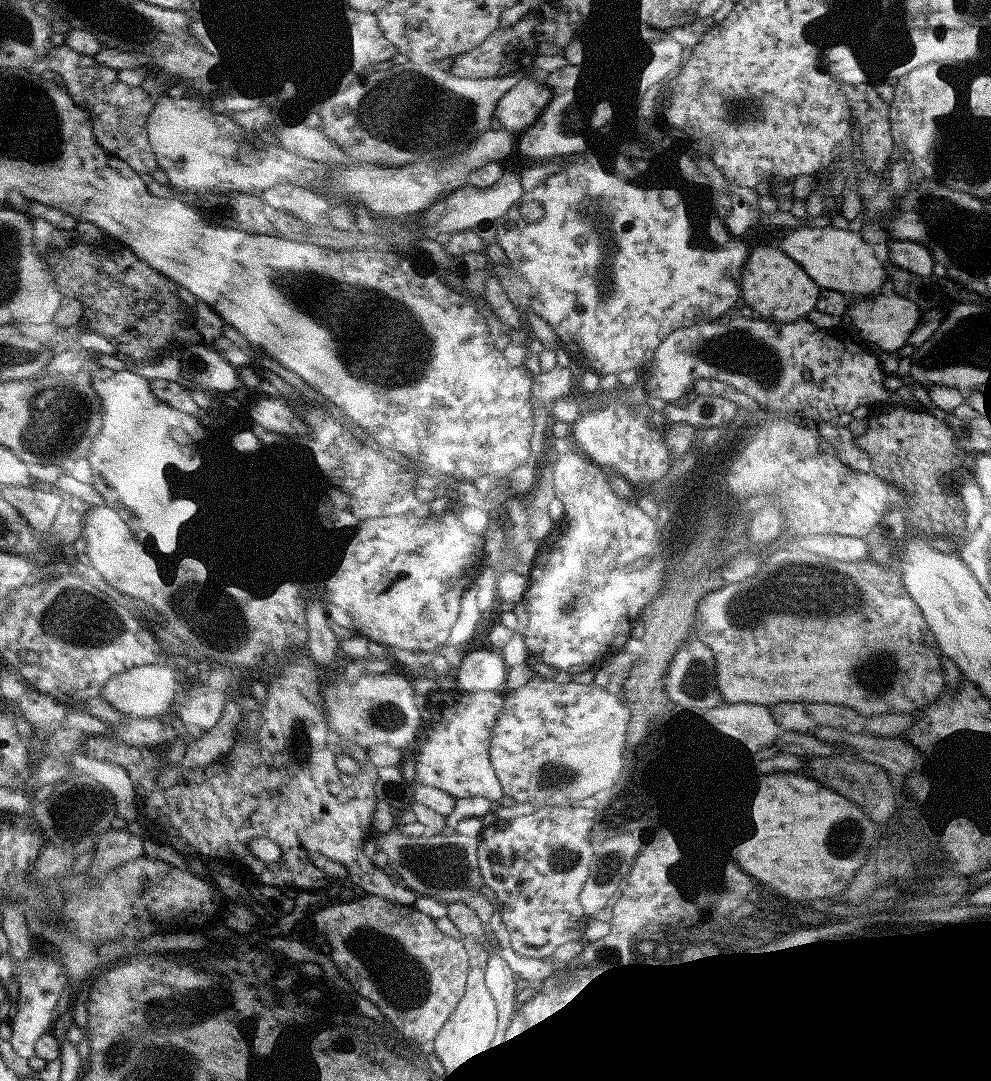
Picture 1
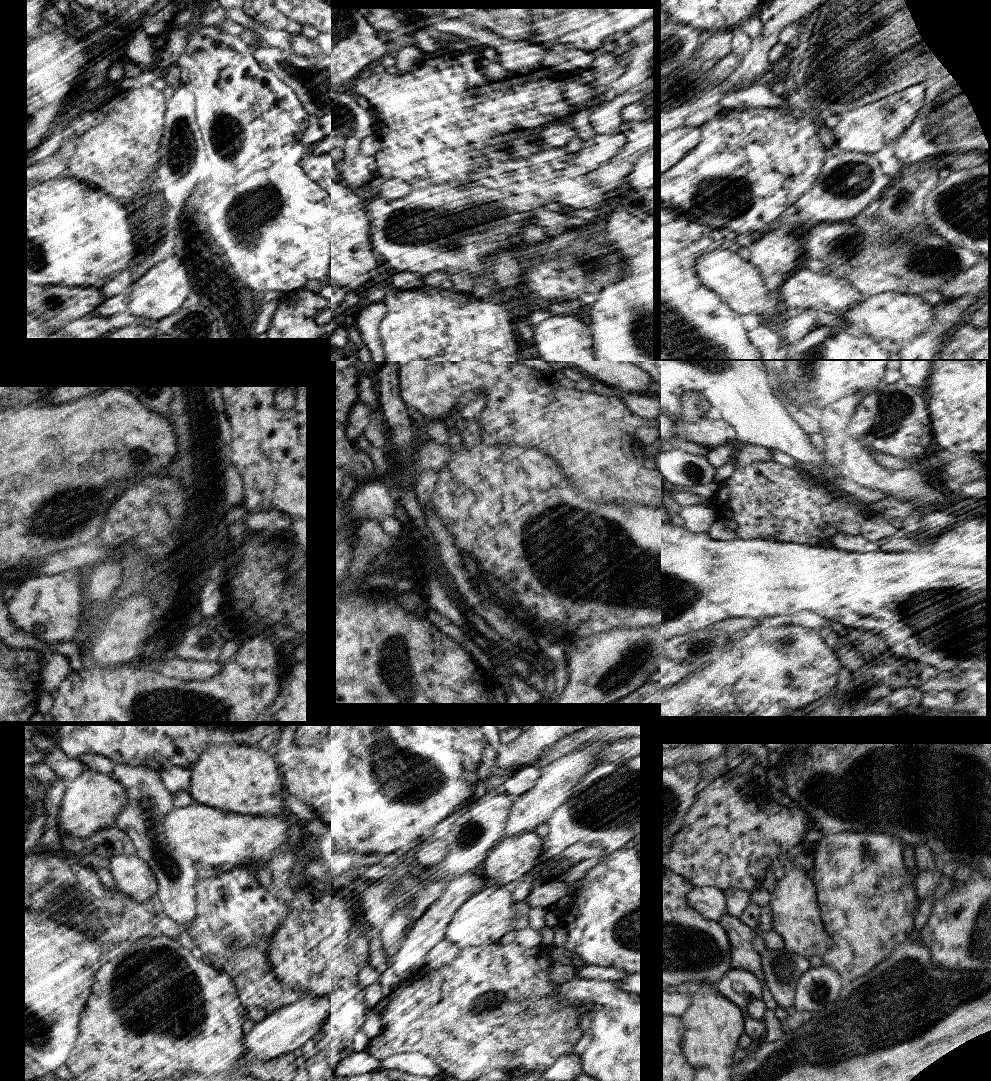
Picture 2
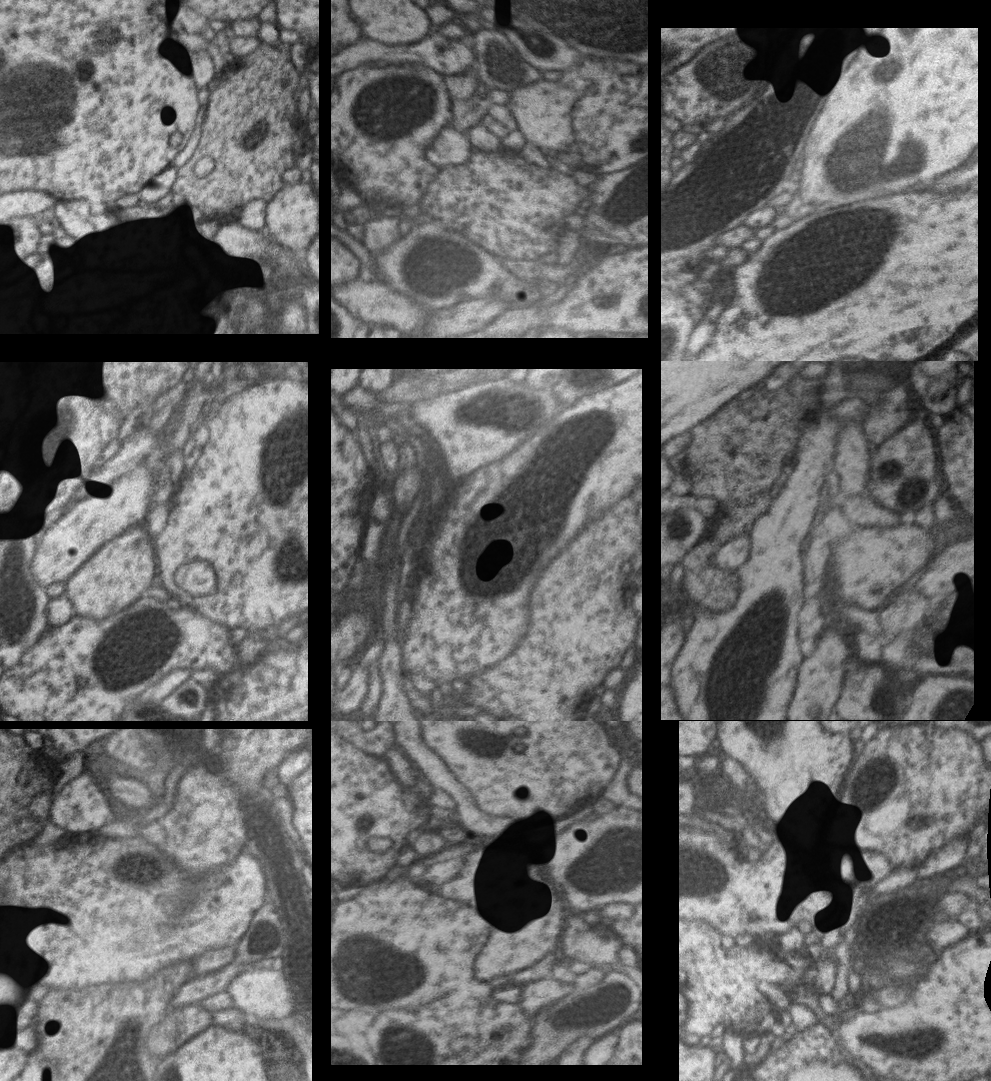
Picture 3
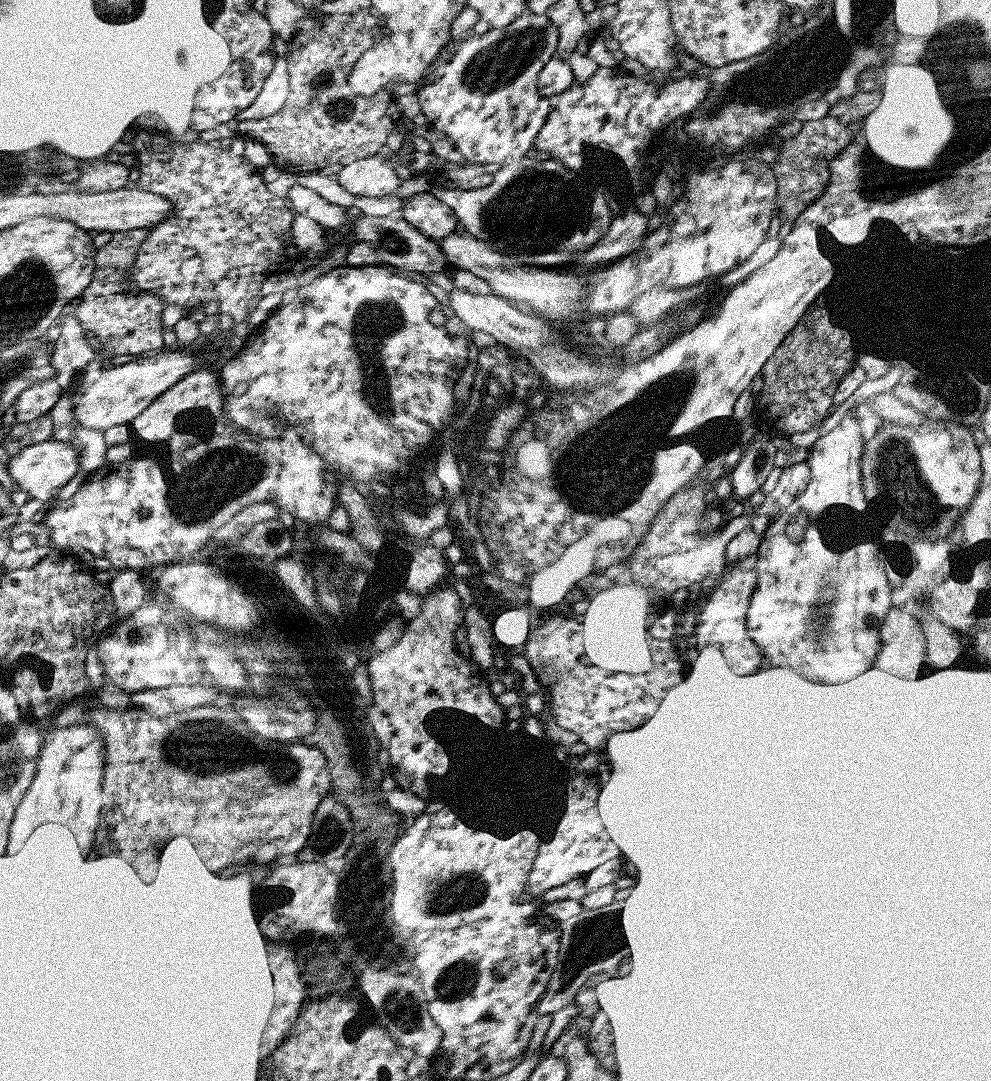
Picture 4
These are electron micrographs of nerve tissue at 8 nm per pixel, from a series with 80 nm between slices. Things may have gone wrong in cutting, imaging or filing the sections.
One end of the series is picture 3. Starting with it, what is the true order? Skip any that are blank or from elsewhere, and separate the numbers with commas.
3, 2, 4, 1

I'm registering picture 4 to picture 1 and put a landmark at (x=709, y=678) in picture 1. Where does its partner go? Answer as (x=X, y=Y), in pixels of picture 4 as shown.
(x=318, y=830)

